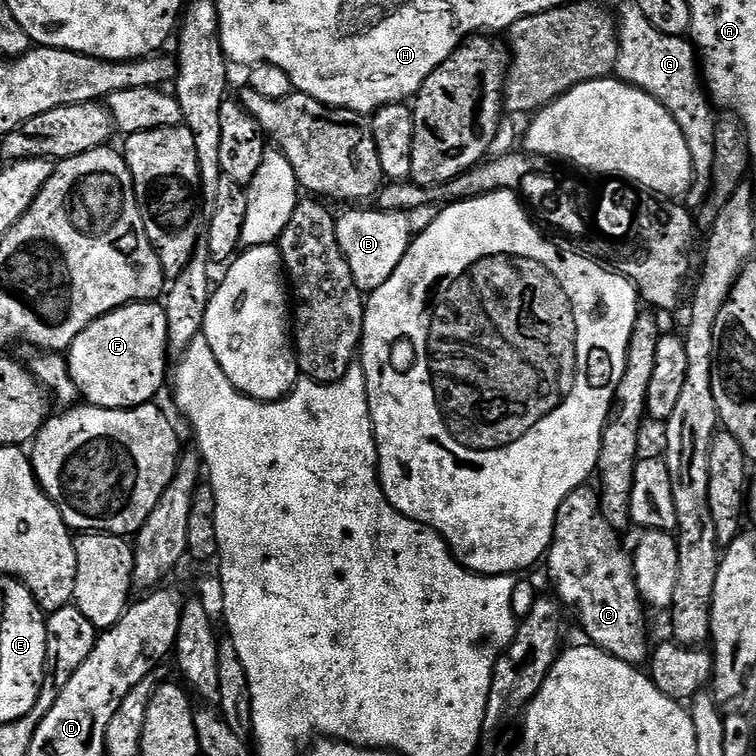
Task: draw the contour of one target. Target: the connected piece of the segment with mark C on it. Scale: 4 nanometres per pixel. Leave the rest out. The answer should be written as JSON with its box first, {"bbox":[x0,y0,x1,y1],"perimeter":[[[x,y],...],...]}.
{"bbox":[546,486,650,665],"perimeter":[[[585,486],[574,490],[558,506],[558,514],[554,522],[554,534],[546,553],[546,565],[548,564],[548,576],[556,583],[555,595],[561,605],[576,607],[576,616],[584,627],[584,632],[593,640],[595,647],[602,652],[608,652],[614,658],[618,658],[627,664],[643,665],[650,656],[650,643],[648,644],[648,632],[644,629],[644,612],[646,605],[640,598],[640,591],[636,585],[636,579],[632,573],[632,558],[626,551],[620,552],[620,540],[617,529],[606,522],[606,518],[600,509],[600,498],[597,489]]]}

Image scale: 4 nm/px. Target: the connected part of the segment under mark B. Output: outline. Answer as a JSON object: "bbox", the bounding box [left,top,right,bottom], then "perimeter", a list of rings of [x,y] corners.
{"bbox":[336,211,414,294],"perimeter":[[[375,211],[344,212],[336,216],[338,246],[342,246],[346,262],[350,262],[350,274],[354,274],[354,282],[365,294],[378,290],[378,286],[382,286],[386,278],[398,270],[398,262],[402,262],[414,235],[410,230],[407,212]]]}

